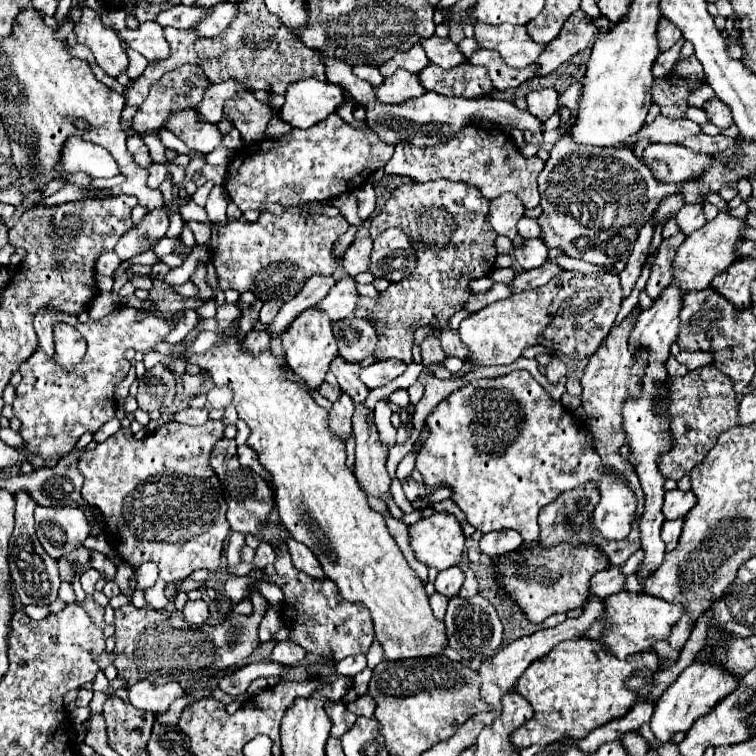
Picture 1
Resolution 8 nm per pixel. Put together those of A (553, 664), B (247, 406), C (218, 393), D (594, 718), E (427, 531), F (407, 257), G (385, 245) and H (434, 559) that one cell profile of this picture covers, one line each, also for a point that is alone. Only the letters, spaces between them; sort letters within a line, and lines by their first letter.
A D
B
C
E H
F G

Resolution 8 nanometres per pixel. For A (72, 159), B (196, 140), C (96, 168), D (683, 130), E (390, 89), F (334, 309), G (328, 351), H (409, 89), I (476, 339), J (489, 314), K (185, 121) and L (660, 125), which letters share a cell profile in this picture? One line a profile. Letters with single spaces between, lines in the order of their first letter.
A C
B K
D L
E H
F
G
I J

